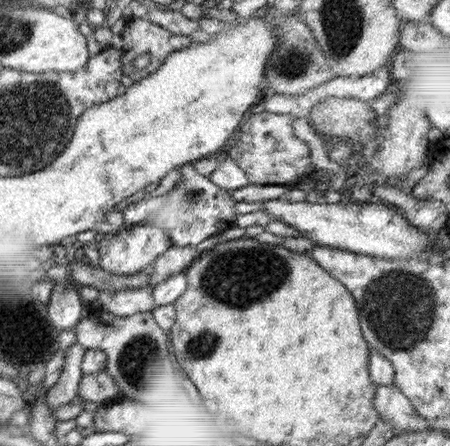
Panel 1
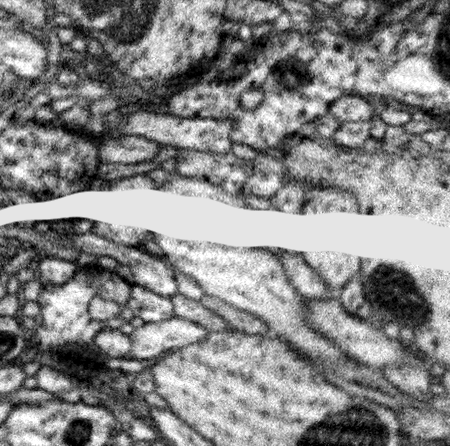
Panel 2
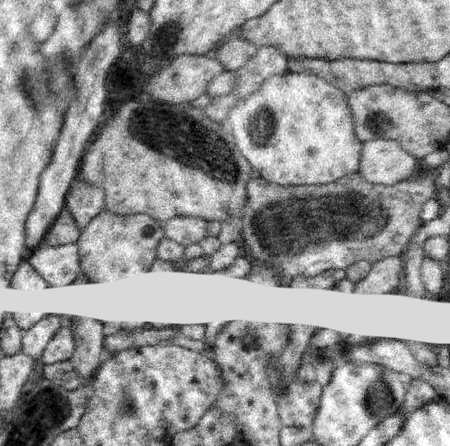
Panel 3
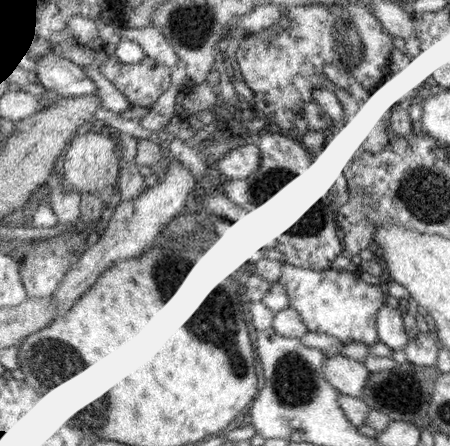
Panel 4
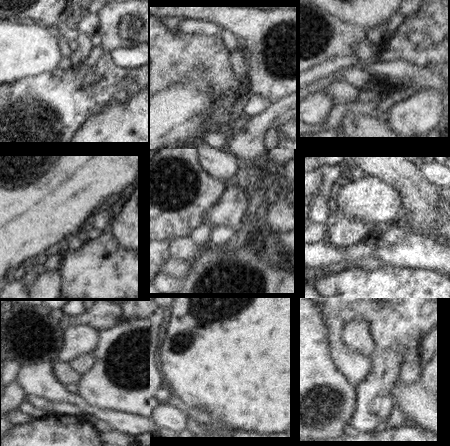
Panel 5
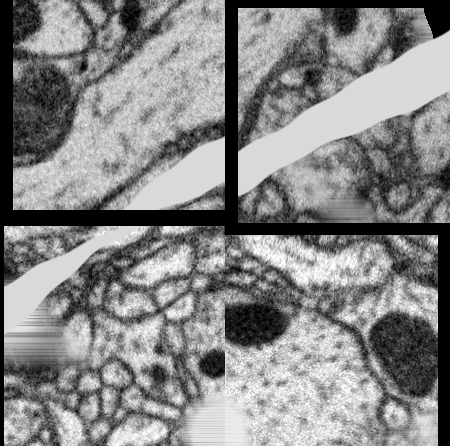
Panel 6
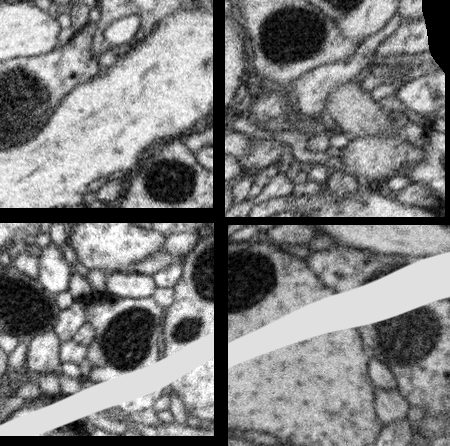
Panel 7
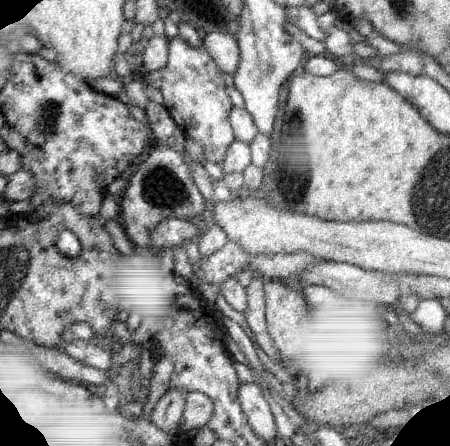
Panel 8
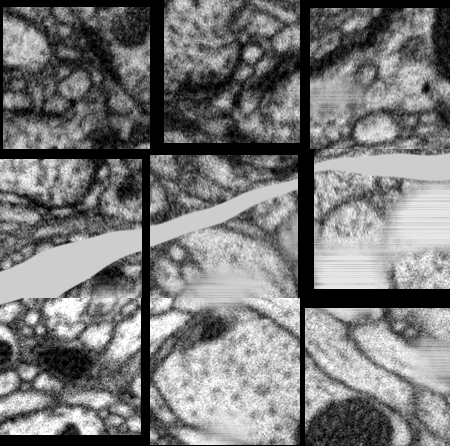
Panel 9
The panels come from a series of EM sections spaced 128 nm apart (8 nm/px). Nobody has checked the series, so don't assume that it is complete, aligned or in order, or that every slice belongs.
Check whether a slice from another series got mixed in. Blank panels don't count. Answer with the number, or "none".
3

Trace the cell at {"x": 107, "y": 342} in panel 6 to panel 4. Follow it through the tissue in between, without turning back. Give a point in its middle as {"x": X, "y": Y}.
{"x": 292, "y": 403}

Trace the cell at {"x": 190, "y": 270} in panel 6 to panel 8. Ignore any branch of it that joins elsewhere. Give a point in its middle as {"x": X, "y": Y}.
{"x": 197, "y": 102}

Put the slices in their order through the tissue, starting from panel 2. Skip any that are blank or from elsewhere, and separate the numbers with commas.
2, 9, 8, 4, 5, 7, 1, 6

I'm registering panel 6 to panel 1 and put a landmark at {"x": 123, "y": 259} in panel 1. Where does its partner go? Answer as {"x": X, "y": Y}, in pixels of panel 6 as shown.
{"x": 133, "y": 274}

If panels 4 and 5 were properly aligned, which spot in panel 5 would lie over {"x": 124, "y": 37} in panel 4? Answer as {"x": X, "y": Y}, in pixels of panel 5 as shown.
{"x": 360, "y": 61}

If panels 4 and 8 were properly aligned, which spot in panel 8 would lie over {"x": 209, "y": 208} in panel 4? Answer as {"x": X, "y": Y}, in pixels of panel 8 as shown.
{"x": 229, "y": 226}

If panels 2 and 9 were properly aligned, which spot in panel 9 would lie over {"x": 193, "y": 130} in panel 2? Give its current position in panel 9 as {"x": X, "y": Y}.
{"x": 208, "y": 136}

